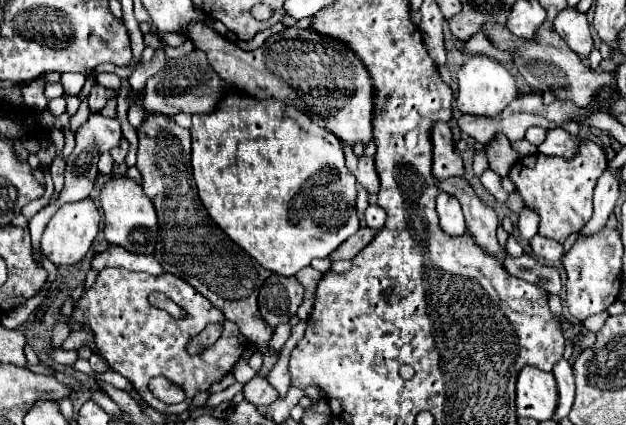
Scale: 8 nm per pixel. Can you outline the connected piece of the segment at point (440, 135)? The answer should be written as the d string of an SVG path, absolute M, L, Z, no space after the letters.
M438 123L434 127L434 159L432 159L432 171L438 181L462 177L464 175L464 163L460 155L454 151L452 131L448 125Z

